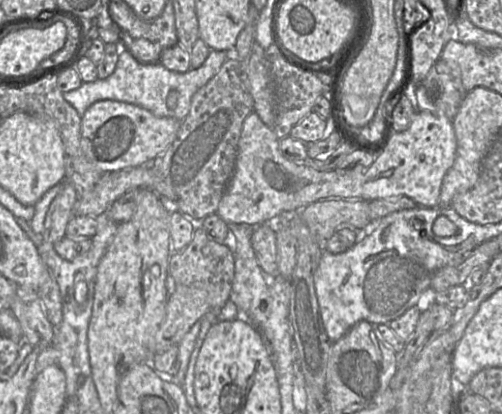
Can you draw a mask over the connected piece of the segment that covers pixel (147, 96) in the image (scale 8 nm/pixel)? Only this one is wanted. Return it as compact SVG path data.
M122 49L115 70L109 77L83 83L76 90L63 93L63 96L81 117L95 102L114 100L142 107L157 117L172 117L182 122L190 112L195 93L219 72L227 60L226 51L211 50L203 65L178 73L160 63L142 64L126 49Z

